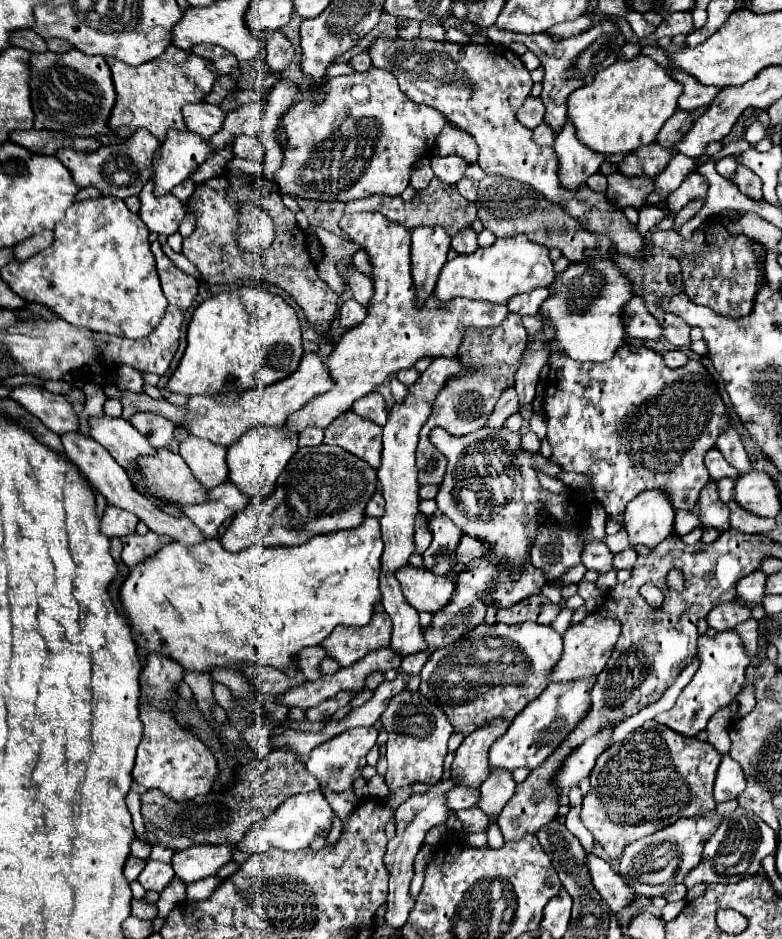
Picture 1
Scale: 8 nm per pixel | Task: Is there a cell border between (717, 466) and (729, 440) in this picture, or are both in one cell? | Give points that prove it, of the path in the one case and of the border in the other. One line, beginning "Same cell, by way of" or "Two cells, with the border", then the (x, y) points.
Two cells, with the border (715, 448), (719, 449), (724, 459), (737, 469), (739, 475)

